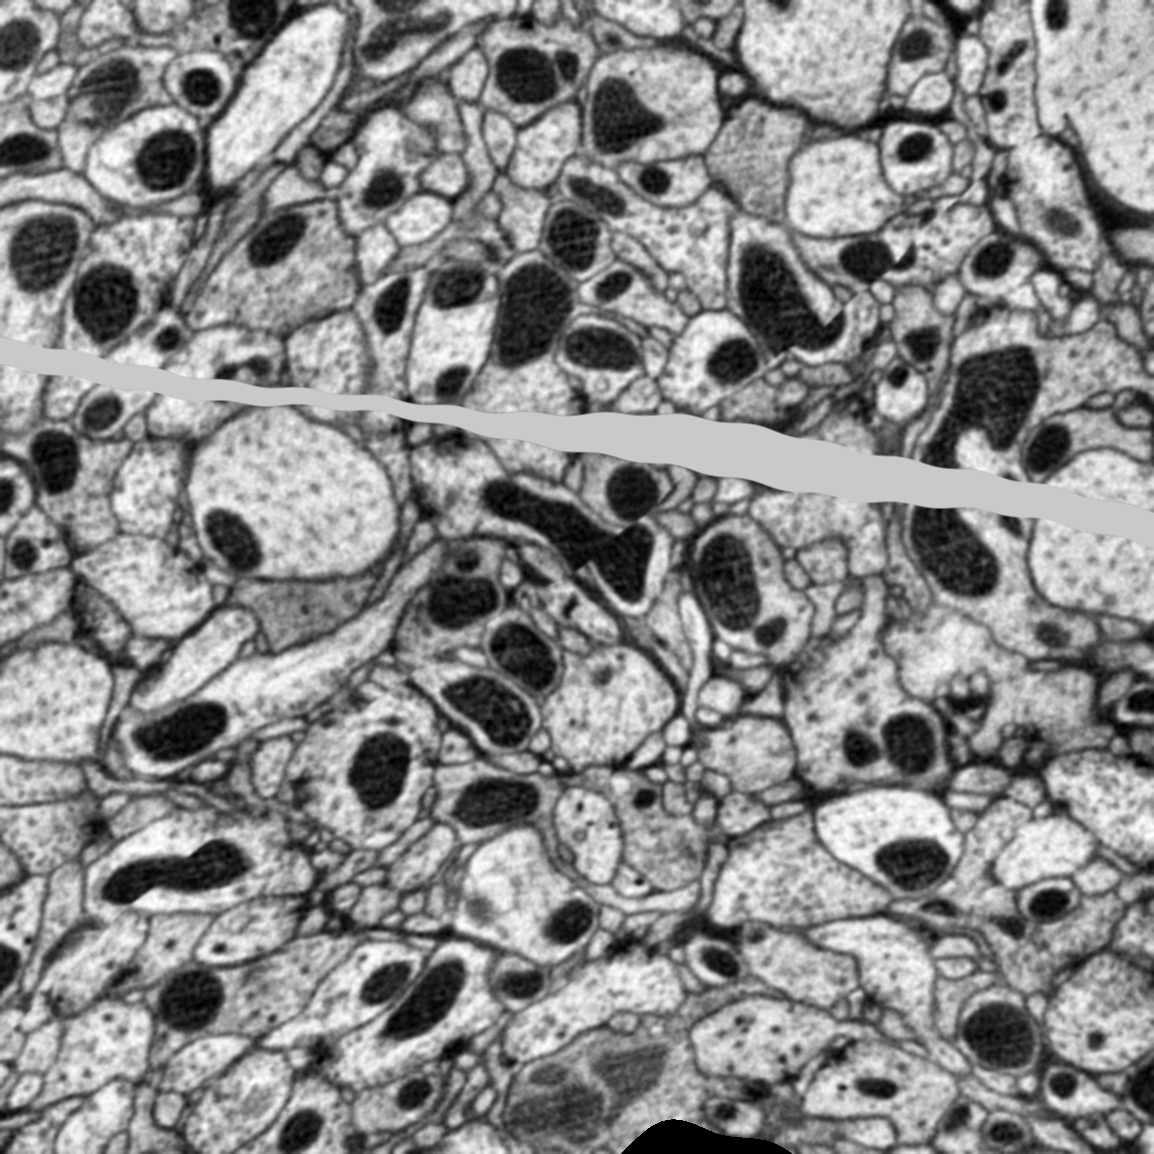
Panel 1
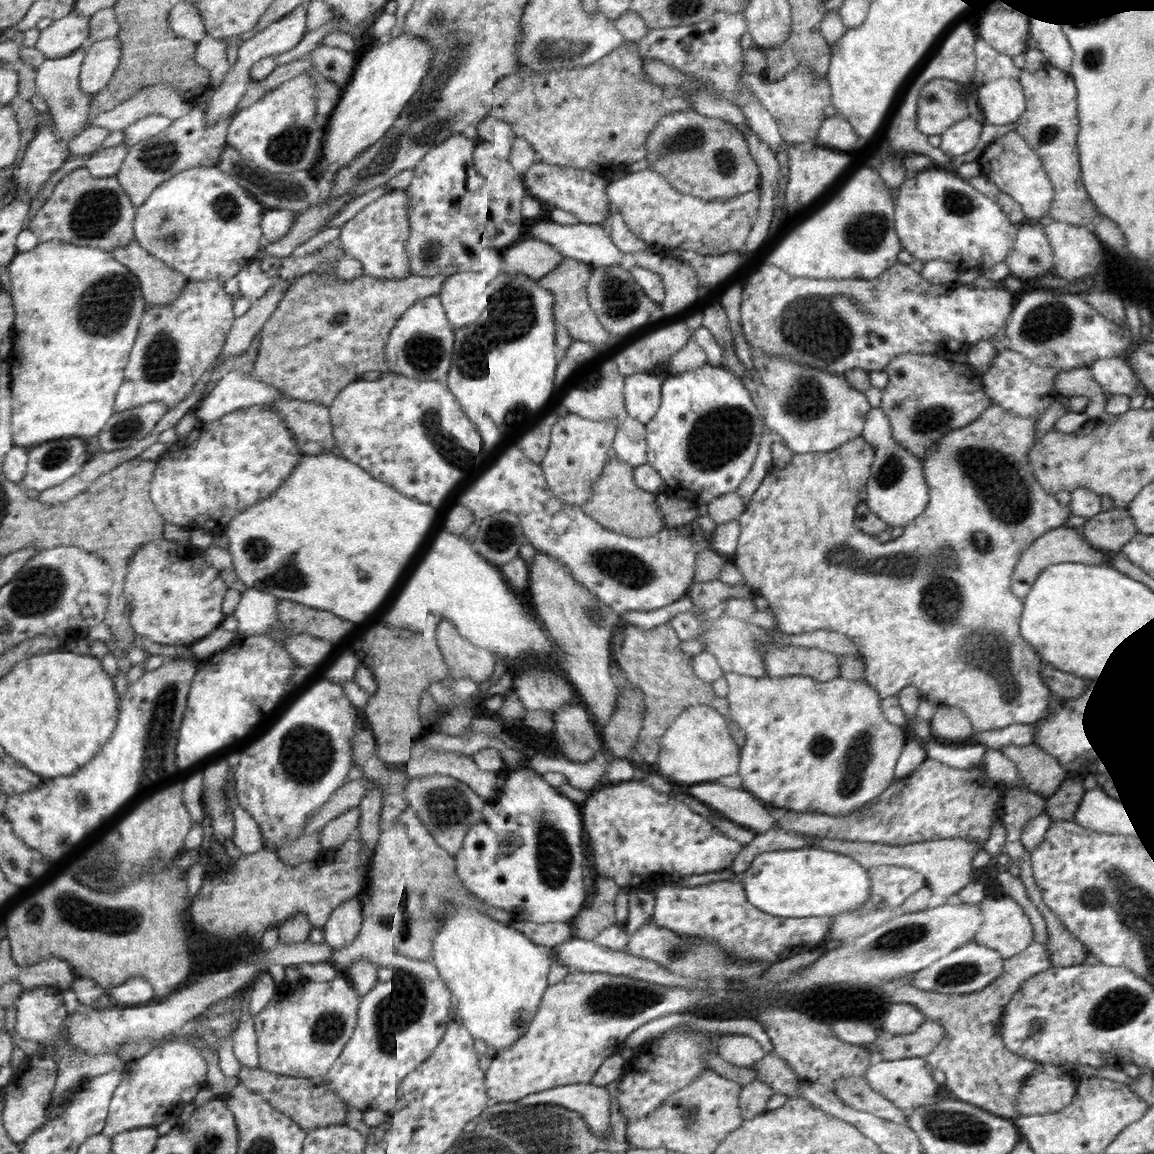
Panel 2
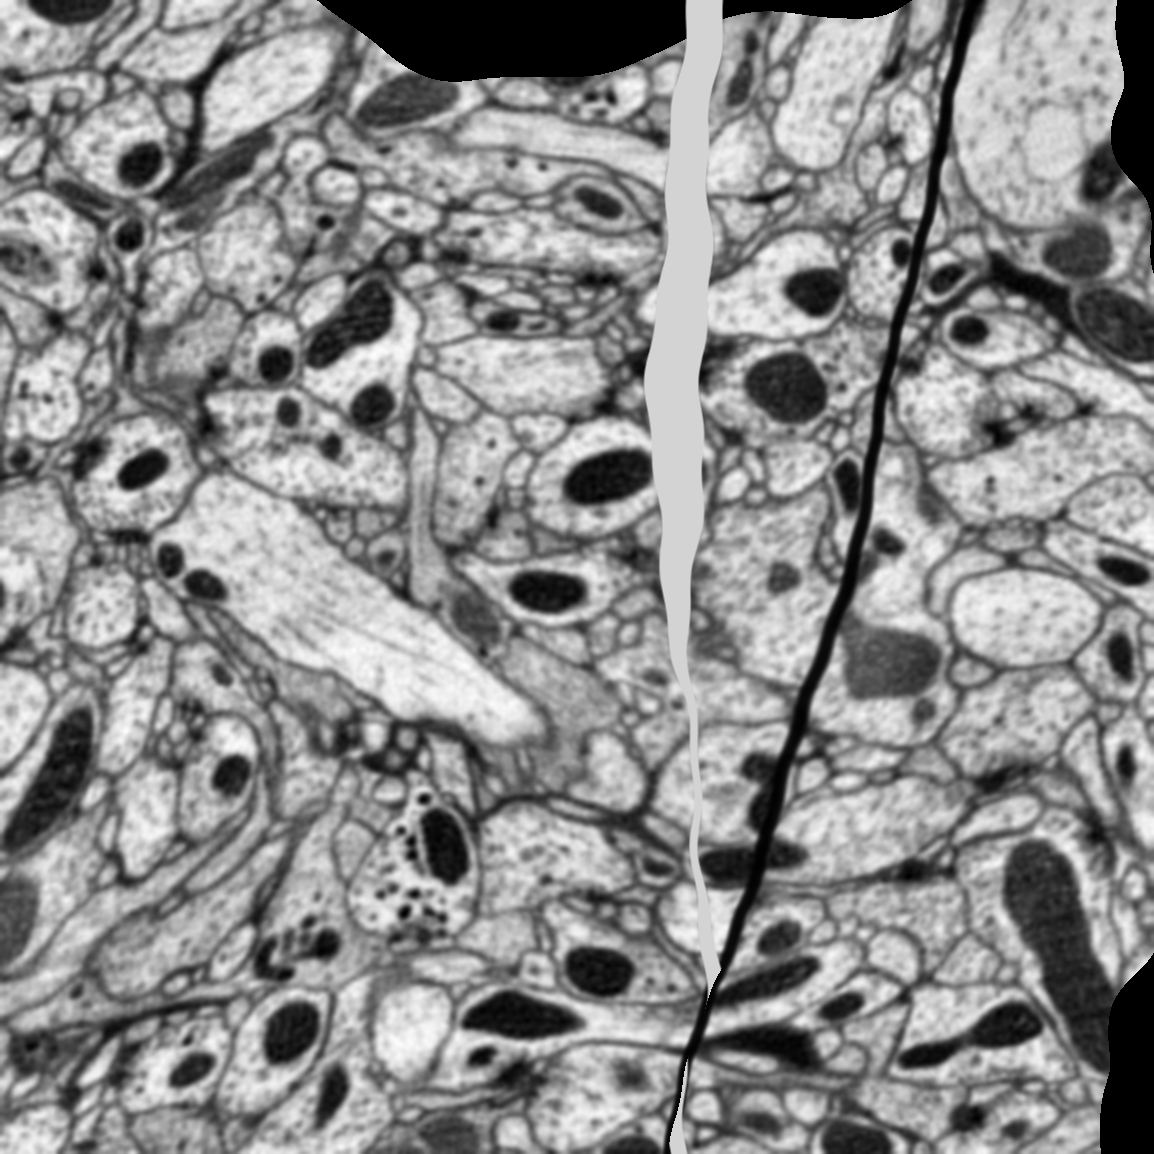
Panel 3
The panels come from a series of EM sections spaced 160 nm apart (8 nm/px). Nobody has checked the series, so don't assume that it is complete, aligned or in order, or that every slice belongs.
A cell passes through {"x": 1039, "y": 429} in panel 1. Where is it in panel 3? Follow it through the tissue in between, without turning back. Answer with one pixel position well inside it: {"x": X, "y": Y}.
{"x": 972, "y": 560}

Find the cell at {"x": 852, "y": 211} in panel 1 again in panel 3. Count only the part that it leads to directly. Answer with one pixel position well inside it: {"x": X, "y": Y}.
{"x": 797, "y": 284}

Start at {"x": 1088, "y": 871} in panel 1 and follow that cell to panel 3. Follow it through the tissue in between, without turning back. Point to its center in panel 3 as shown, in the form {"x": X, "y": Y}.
{"x": 891, "y": 952}

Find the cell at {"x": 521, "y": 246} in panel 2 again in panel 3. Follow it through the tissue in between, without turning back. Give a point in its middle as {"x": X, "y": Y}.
{"x": 420, "y": 274}

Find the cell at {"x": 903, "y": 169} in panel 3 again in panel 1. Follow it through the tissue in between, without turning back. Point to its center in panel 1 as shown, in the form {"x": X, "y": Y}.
{"x": 933, "y": 95}

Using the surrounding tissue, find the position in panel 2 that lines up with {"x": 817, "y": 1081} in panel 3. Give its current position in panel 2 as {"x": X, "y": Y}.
{"x": 897, "y": 1053}

